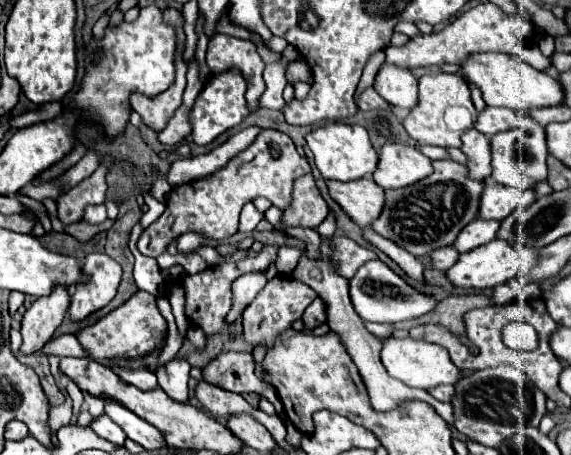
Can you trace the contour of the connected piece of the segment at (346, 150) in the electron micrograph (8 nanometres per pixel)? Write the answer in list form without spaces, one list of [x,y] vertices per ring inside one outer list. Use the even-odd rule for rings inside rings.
[[[329,123],[311,131],[307,137],[307,145],[315,155],[315,165],[325,179],[335,181],[353,181],[361,177],[371,177],[379,163],[379,155],[373,149],[367,131],[361,125],[345,125],[345,123]]]

